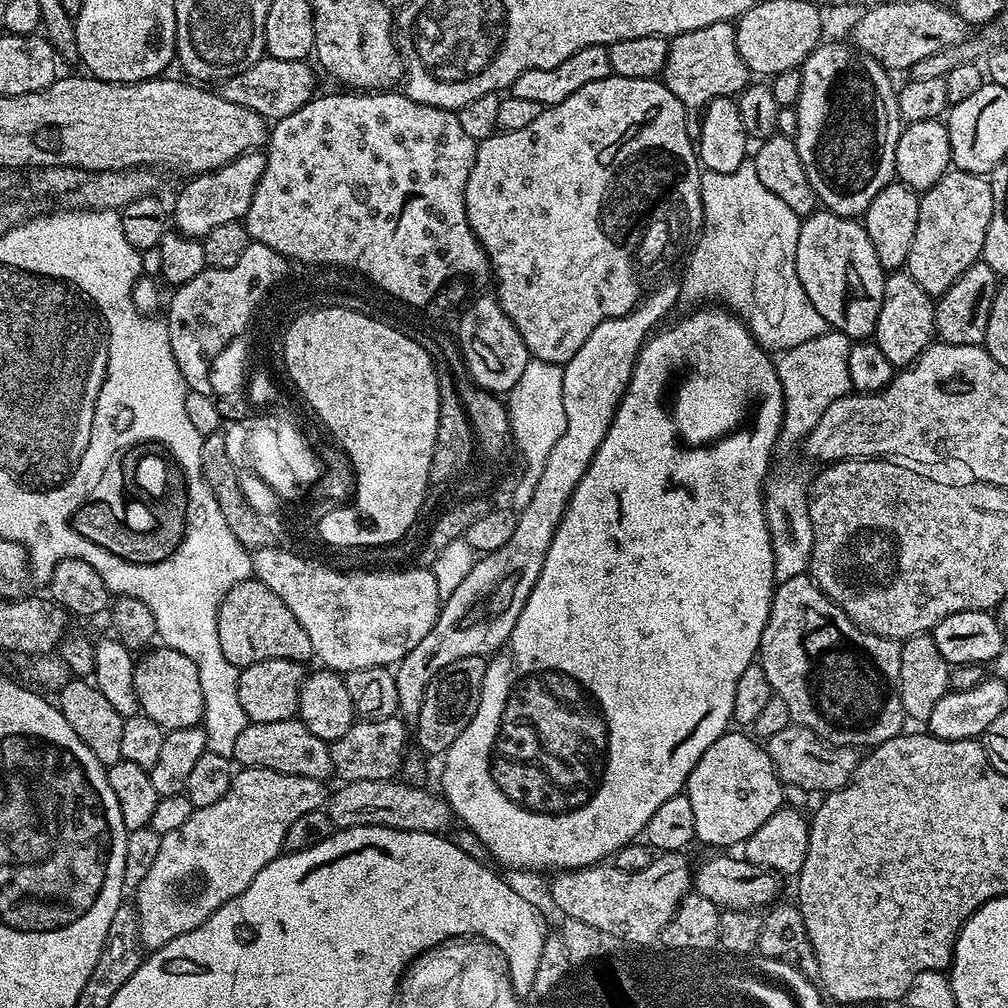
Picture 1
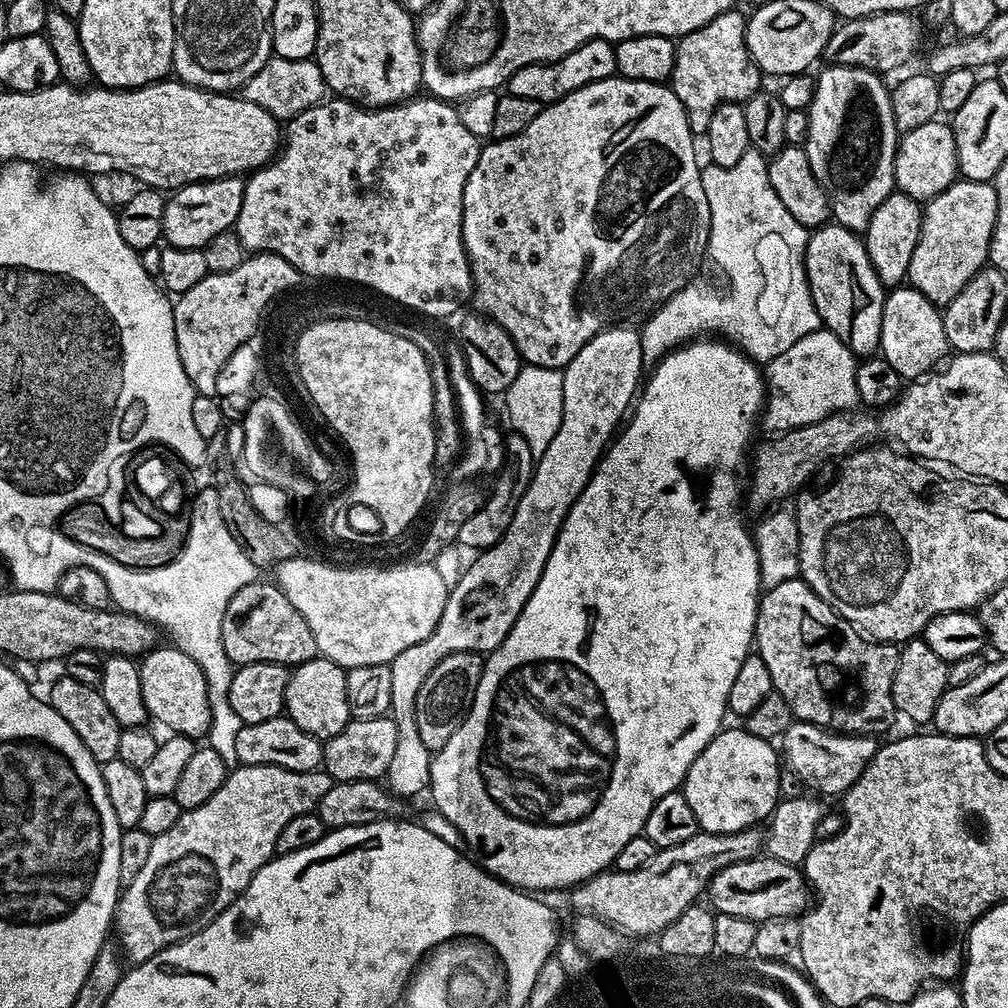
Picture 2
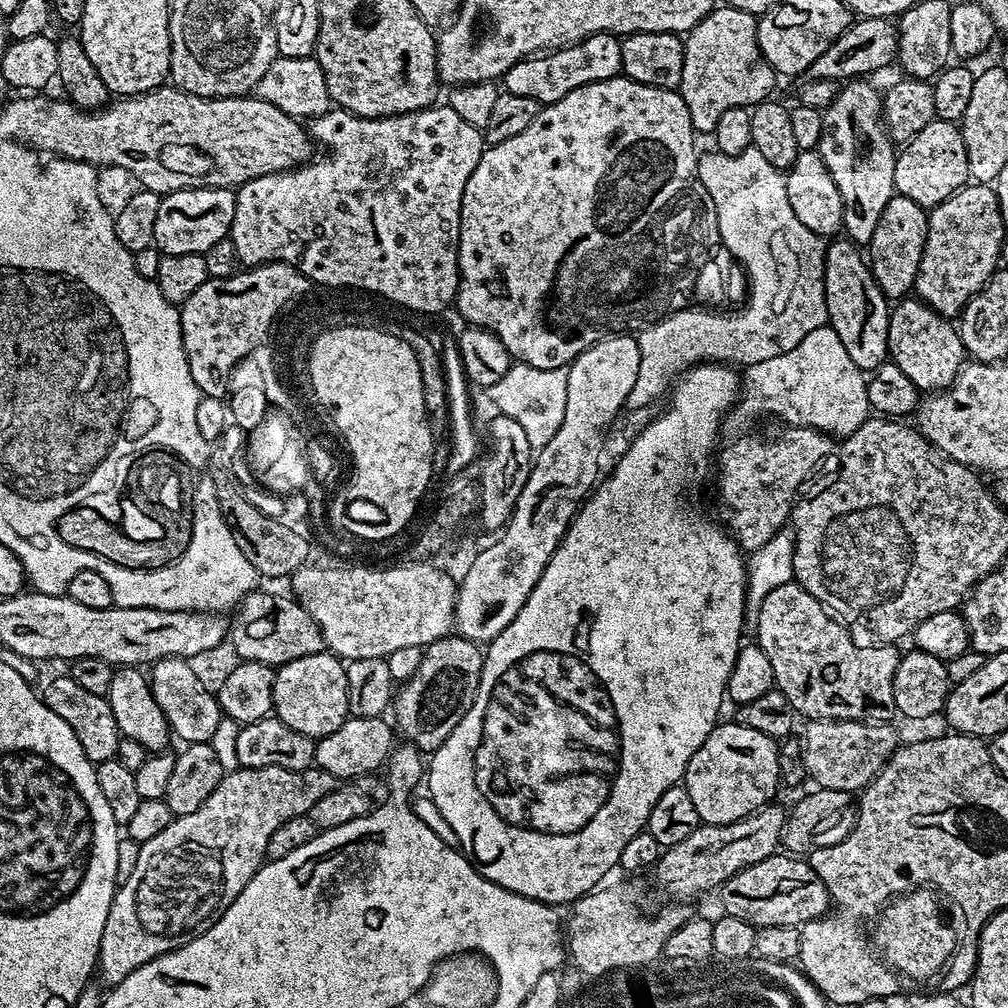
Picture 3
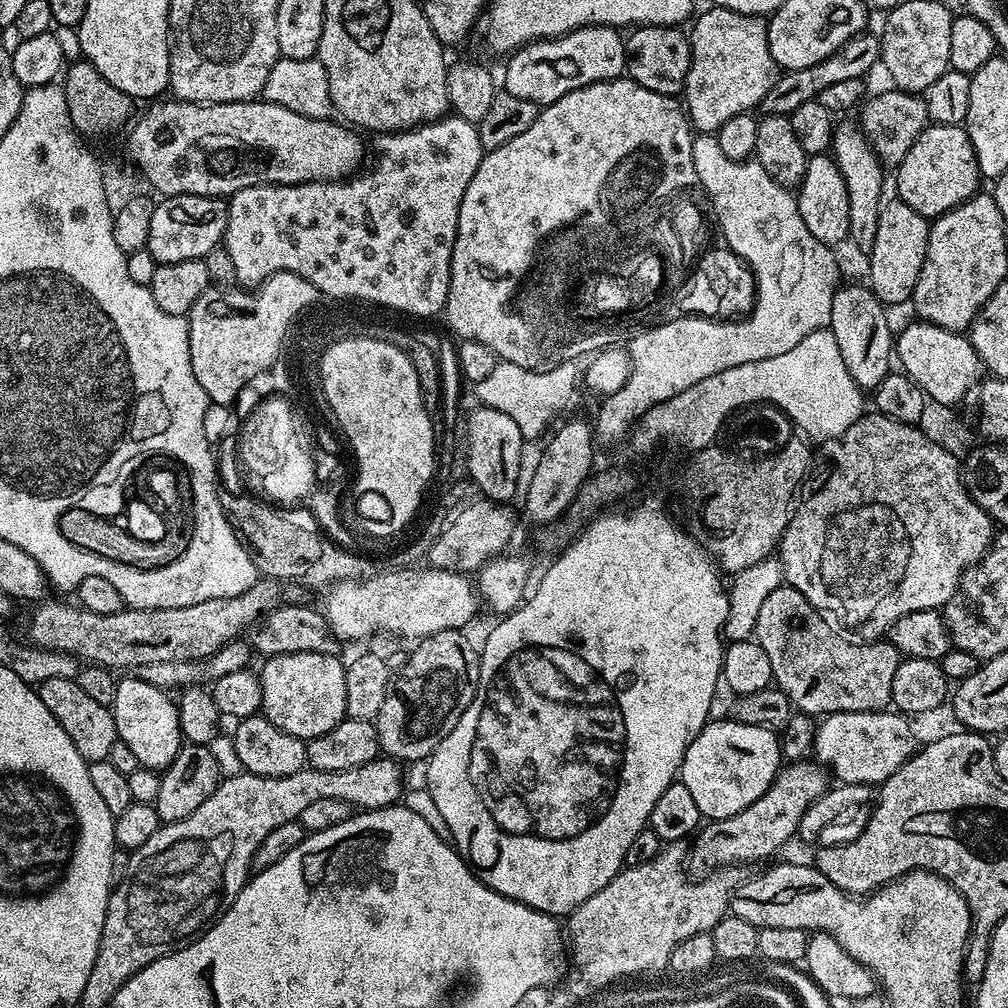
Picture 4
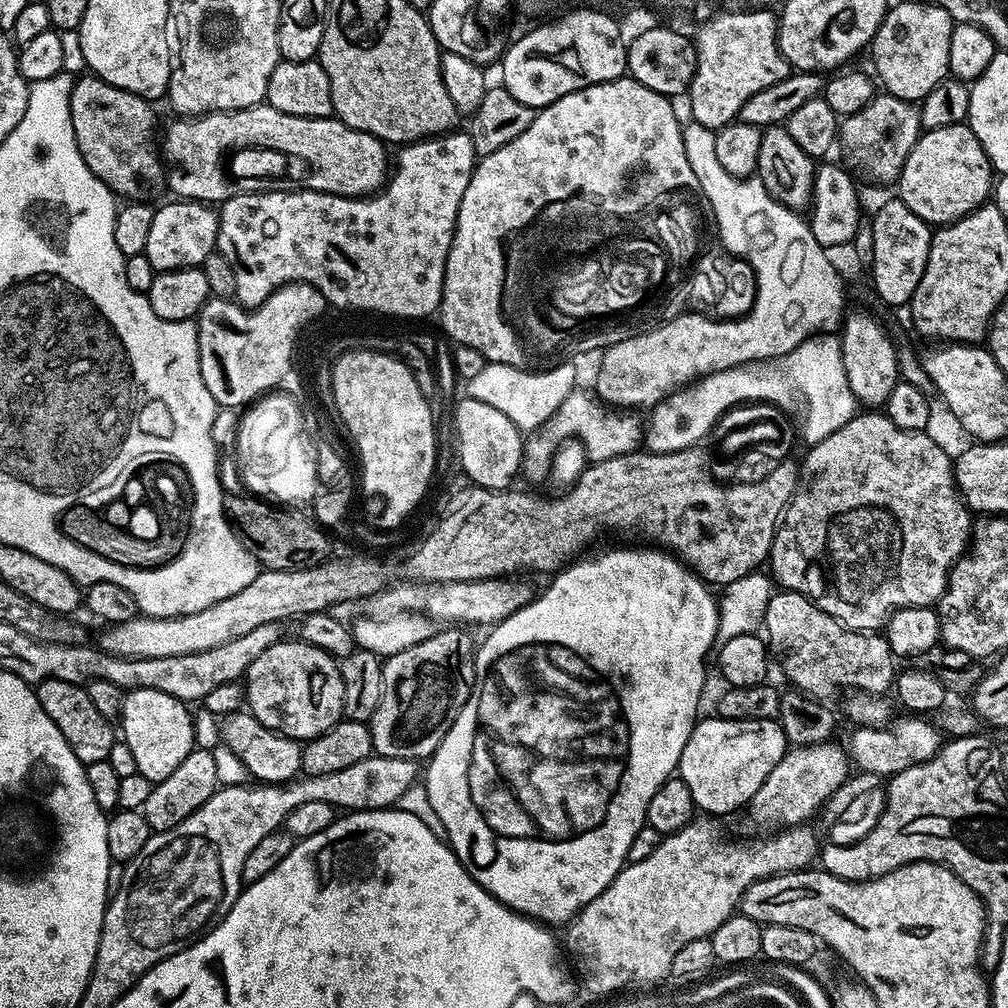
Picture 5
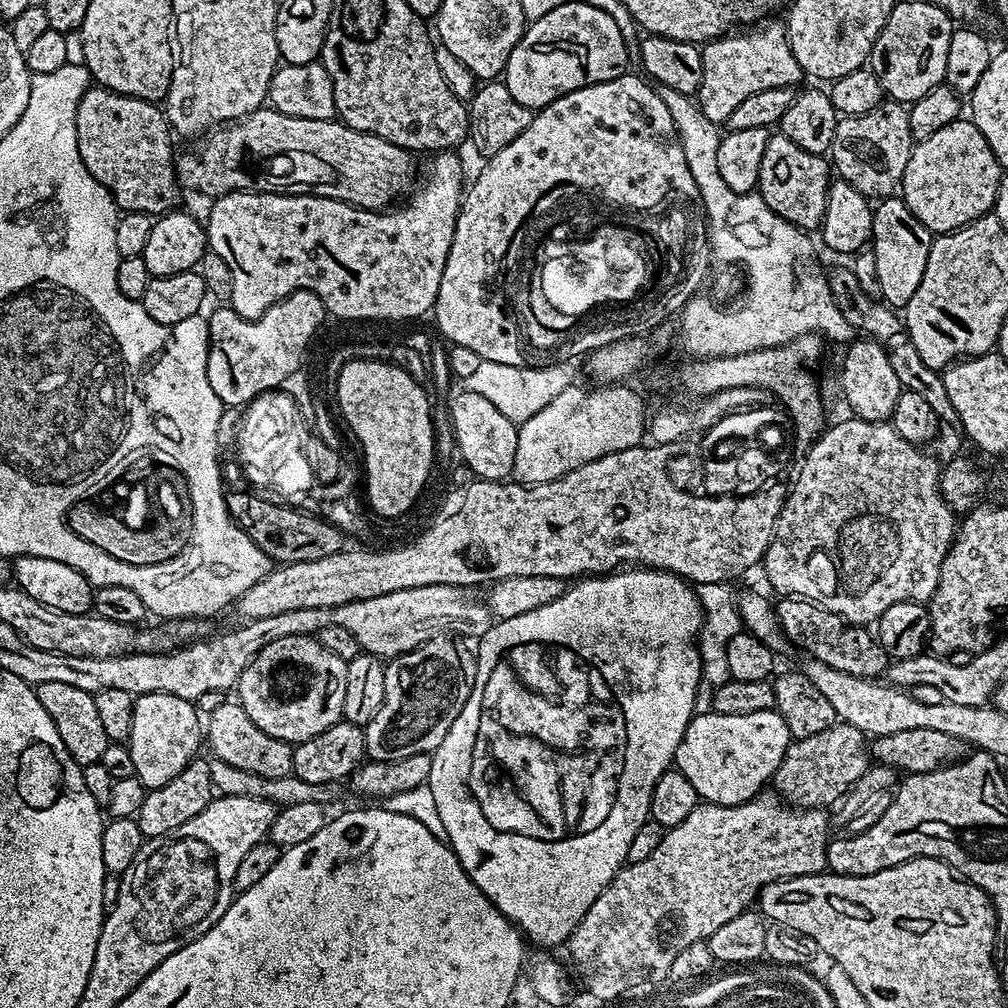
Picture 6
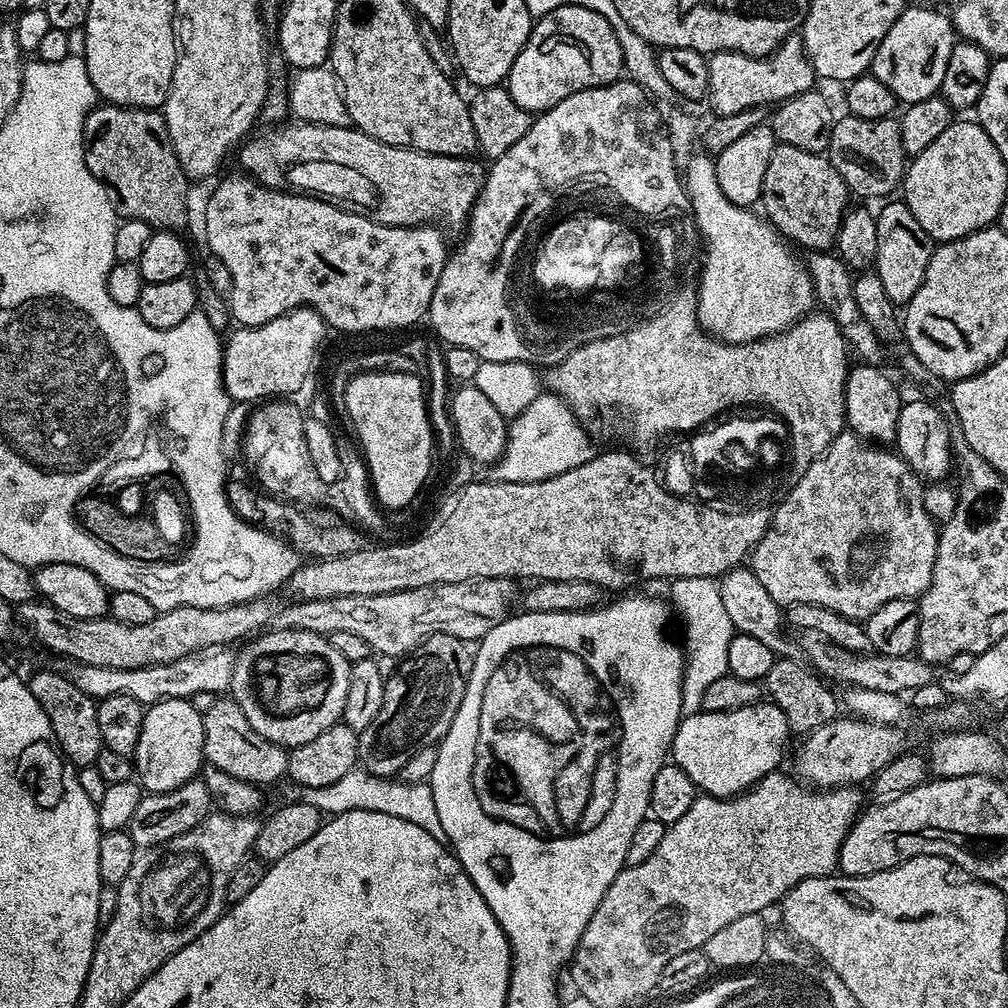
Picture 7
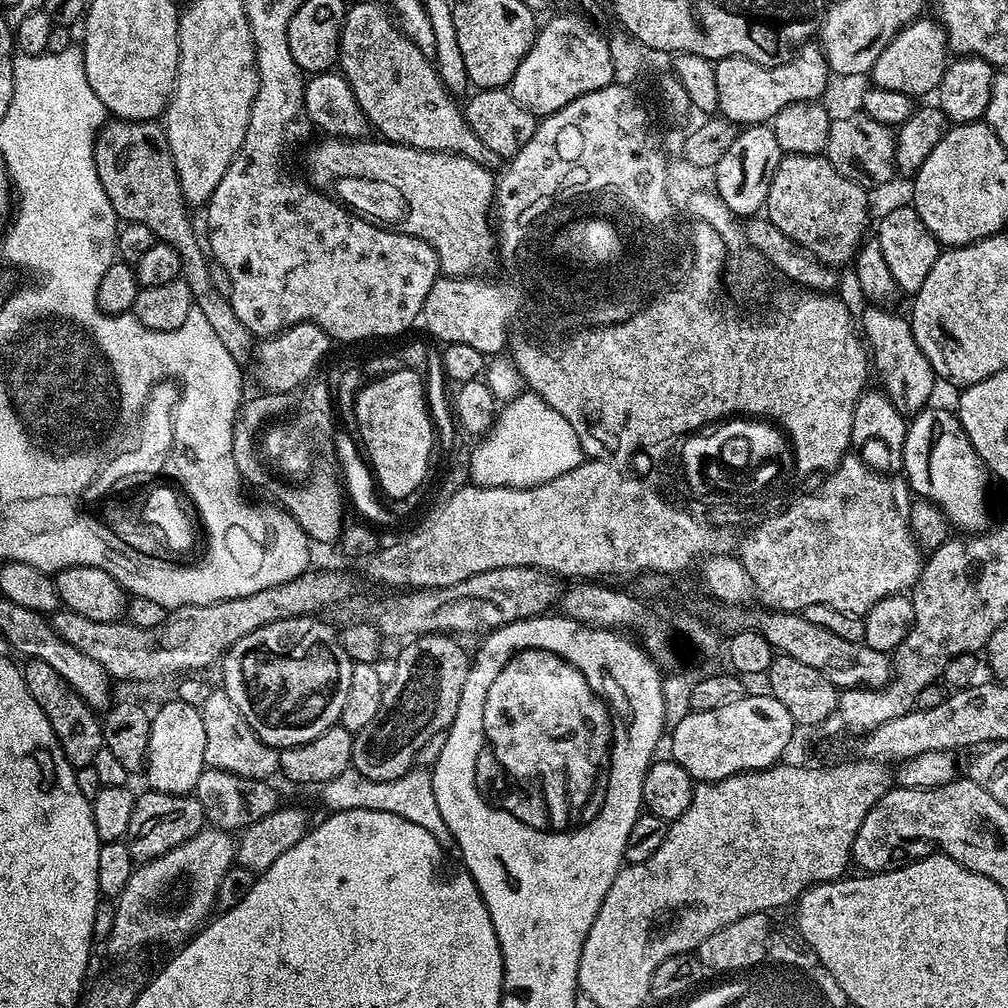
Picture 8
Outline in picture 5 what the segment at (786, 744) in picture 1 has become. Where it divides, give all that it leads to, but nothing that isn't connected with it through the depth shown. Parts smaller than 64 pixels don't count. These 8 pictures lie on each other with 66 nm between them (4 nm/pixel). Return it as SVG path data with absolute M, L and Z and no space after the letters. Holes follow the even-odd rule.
M914 714L907 718L909 720L893 719L883 727L853 727L852 737L849 738L848 744L846 743L849 761L861 772L891 778L910 766L918 766L934 758L942 743L942 736L937 727L933 723L927 724L924 721L927 719Z

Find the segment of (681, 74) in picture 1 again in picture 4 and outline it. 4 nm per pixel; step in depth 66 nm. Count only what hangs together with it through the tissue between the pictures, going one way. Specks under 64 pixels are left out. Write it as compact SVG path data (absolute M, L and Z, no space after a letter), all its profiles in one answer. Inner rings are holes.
M715 6L709 8L709 12L695 17L696 25L690 31L692 57L682 93L682 104L691 127L700 134L715 134L730 118L745 115L752 108L755 109L778 77L776 63L770 54L767 23L759 16L738 14Z

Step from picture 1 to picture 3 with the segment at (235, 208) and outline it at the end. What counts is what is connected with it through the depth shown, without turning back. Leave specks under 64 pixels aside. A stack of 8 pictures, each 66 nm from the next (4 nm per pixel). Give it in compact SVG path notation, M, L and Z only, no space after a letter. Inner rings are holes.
M183 188L167 193L158 206L158 219L154 222L154 245L165 256L170 254L202 254L214 246L214 242L229 239L234 222L236 194L230 188Z

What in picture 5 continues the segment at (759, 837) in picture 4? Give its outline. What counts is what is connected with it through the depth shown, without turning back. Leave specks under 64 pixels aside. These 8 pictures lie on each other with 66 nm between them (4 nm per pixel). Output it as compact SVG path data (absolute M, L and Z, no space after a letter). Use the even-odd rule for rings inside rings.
M825 742L814 746L802 746L801 748L792 746L784 753L784 757L770 770L770 778L762 782L758 794L754 794L751 804L747 805L746 813L752 819L752 824L756 828L761 828L761 833L772 834L777 830L804 826L809 823L808 819L815 817L823 808L828 799L836 793L838 786L842 786L850 775L850 761L848 753L843 747L840 748L836 742Z

